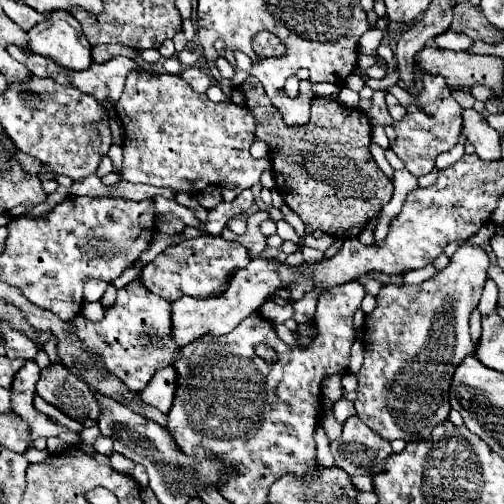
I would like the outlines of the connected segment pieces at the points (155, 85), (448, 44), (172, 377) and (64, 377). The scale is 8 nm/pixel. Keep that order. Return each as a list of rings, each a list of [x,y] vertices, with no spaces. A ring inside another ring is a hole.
[[[132,73],[114,107],[124,127],[124,181],[172,187],[178,193],[198,193],[208,185],[222,185],[240,195],[244,189],[258,183],[264,171],[272,169],[268,159],[254,159],[250,155],[250,145],[254,141],[252,113],[234,103],[214,103],[206,95],[198,95],[180,75]]]
[[[446,31],[446,33],[438,35],[434,39],[434,43],[440,49],[452,49],[452,51],[468,51],[472,47],[472,41],[466,35],[454,33],[454,31]]]
[[[164,367],[156,371],[156,377],[152,377],[148,389],[140,391],[140,395],[144,397],[144,401],[156,409],[160,409],[162,413],[168,413],[174,401],[174,393],[176,393],[176,369],[172,367]]]
[[[52,363],[40,373],[36,393],[76,421],[84,423],[86,419],[98,417],[98,405],[88,385],[66,371],[62,365]]]

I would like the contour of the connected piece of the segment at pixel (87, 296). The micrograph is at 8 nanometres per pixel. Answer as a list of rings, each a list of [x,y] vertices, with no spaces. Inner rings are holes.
[[[88,279],[86,285],[84,285],[83,298],[84,302],[96,302],[100,301],[100,297],[104,295],[106,291],[106,283],[102,281],[96,281],[96,279]]]

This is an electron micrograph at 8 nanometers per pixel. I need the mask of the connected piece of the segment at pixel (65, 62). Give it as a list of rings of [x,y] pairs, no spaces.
[[[66,11],[46,15],[46,19],[28,31],[34,53],[56,61],[56,65],[82,71],[92,65],[92,45],[86,41],[80,23]]]

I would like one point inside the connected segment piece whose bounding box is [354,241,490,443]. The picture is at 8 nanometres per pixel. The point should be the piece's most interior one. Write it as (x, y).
(418, 334)

